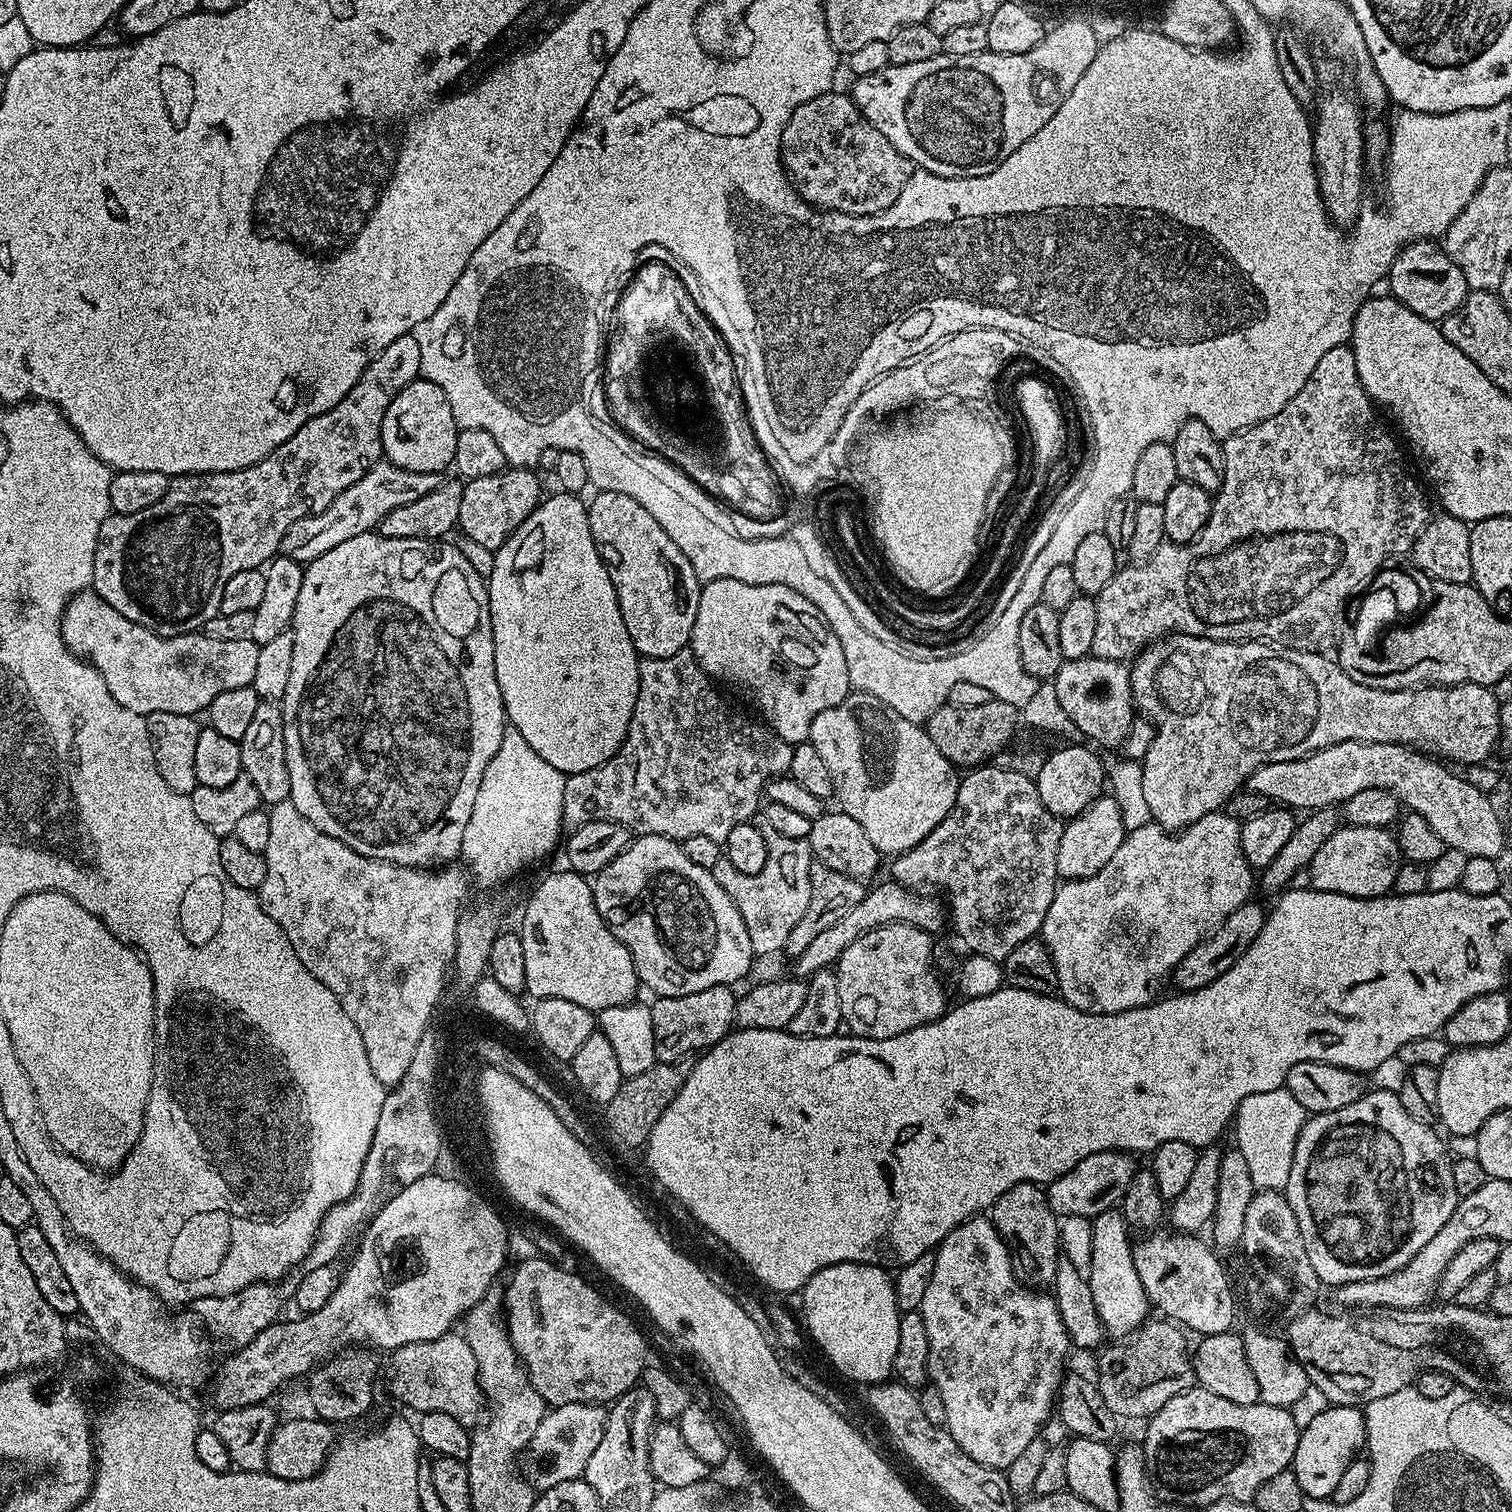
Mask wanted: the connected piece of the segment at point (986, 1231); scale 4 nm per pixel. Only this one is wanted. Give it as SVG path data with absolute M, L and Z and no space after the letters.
M987 1215L971 1216L966 1222L962 1222L934 1249L934 1272L930 1274L930 1286L926 1286L926 1294L922 1294L922 1302L919 1306L919 1314L926 1326L926 1336L929 1339L929 1360L927 1375L930 1384L940 1391L940 1404L944 1407L944 1420L948 1433L958 1442L958 1446L974 1462L982 1462L982 1466L990 1466L1006 1470L1022 1454L1025 1446L1030 1446L1041 1435L1040 1427L1048 1420L1048 1415L1053 1415L1054 1405L1057 1403L1057 1392L1064 1381L1066 1368L1064 1359L1068 1356L1070 1341L1068 1331L1062 1322L1062 1314L1058 1314L1056 1297L1044 1290L1033 1290L1016 1279L1016 1268L1012 1264L1012 1256L1008 1253L1009 1245L1000 1231L994 1227Z

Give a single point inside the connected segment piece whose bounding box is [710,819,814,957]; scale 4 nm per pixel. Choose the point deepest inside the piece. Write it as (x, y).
(770, 902)

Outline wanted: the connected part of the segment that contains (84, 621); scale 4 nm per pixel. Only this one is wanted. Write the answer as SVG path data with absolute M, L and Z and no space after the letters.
M91 590L72 597L60 620L60 633L66 647L87 658L98 674L102 674L110 694L114 694L114 702L142 717L155 712L196 716L192 704L204 700L204 696L196 696L196 684L204 688L204 676L208 676L208 689L214 694L249 687L261 647L249 638L248 652L240 652L244 660L240 664L232 660L232 672L208 672L208 656L216 652L214 638L200 632L155 636L150 630L122 618L114 606L102 602L99 594Z

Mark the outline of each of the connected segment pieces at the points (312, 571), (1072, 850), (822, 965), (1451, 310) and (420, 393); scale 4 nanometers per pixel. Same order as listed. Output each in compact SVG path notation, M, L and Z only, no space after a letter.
M371 531L371 532L367 532L367 533L366 533L366 534L362 534L362 535L361 535L361 536L359 536L359 537L358 537L358 538L350 538L350 542L342 542L342 543L341 543L341 544L340 544L340 545L339 545L339 546L334 546L334 550L326 550L326 554L322 554L322 555L321 555L321 556L319 556L319 557L318 557L318 559L317 559L317 560L309 560L309 561L307 561L307 564L306 564L306 567L305 567L305 568L308 568L308 569L306 569L306 570L305 570L305 569L303 569L303 572L302 572L302 575L301 575L301 578L300 578L300 581L301 581L301 582L302 582L302 591L301 591L301 592L300 592L300 593L299 593L299 594L298 594L298 606L297 606L297 607L296 607L296 609L295 609L295 610L294 610L294 618L293 618L293 619L292 619L292 627L291 627L291 629L290 629L290 631L291 631L291 632L292 632L292 634L293 634L293 638L294 638L294 652L293 652L293 653L292 653L292 655L291 655L291 667L290 667L290 680L289 680L289 682L288 682L288 683L287 683L287 685L286 685L286 688L285 688L285 694L284 694L284 697L283 697L283 699L282 699L282 711L283 711L283 714L284 714L284 737L285 737L285 738L286 738L286 770L290 770L290 799L291 799L291 801L292 801L292 805L293 805L293 806L294 806L294 807L295 807L295 808L296 808L296 809L297 809L297 810L298 810L298 814L302 814L302 818L306 818L306 819L307 819L307 820L309 820L309 821L310 821L310 822L314 822L314 826L318 826L318 830L322 830L322 834L330 834L330 838L338 838L338 842L346 842L346 846L350 846L350 850L354 850L354 851L355 851L355 852L357 852L357 853L358 853L358 854L362 854L362 855L363 855L363 856L369 856L369 857L370 857L370 858L374 858L374 859L375 859L375 860L385 860L385 861L386 861L386 862L390 862L390 863L391 863L391 864L401 864L401 865L402 865L402 866L406 866L406 867L407 867L407 868L426 868L426 869L429 869L429 870L435 870L435 869L437 869L437 868L439 868L439 867L441 867L441 866L448 866L448 865L451 865L451 864L452 864L452 863L453 863L453 861L455 861L455 860L452 860L452 859L454 859L454 858L455 858L455 856L456 856L456 859L457 859L457 857L459 857L459 856L460 856L460 855L461 855L461 853L462 853L462 834L466 834L466 822L470 822L470 810L474 810L474 798L478 798L478 790L479 790L479 789L480 789L480 787L481 787L481 786L482 786L482 774L483 774L483 773L484 773L484 771L485 771L485 770L486 770L486 766L490 766L490 758L494 758L494 754L498 754L498 746L502 746L502 738L503 738L503 737L504 737L504 734L505 734L505 731L506 731L506 717L505 717L505 715L504 715L504 703L503 703L503 702L502 702L502 690L501 690L501 689L500 689L500 687L499 687L499 686L498 686L498 678L497 678L497 677L496 677L496 671L495 671L495 670L494 670L494 634L493 634L493 633L492 633L492 619L491 619L491 618L490 618L490 602L489 602L489 601L488 601L488 585L487 585L487 583L486 583L486 580L485 580L485 577L483 577L483 576L480 576L480 575L479 575L479 574L478 574L478 570L474 570L474 566L470 566L470 558L466 558L466 554L462 554L462 550L461 550L461 549L460 549L460 547L459 547L459 546L457 546L457 545L456 545L456 544L455 544L455 543L452 543L452 544L444 544L444 543L448 543L448 542L441 542L441 541L440 541L440 540L415 540L415 539L414 539L414 538L386 538L386 537L385 537L385 536L382 536L382 535L379 535L379 534L377 534L377 533L376 533L376 532L375 532L375 531Z
M1102 794L1086 810L1071 817L1065 823L1062 830L1062 842L1058 842L1058 866L1056 867L1057 877L1061 881L1081 880L1090 878L1114 858L1118 846L1122 846L1126 829L1123 824L1122 810L1118 802L1111 794Z
M895 882L887 883L880 884L877 888L869 887L858 906L850 906L850 911L843 918L830 922L830 926L826 926L822 934L811 940L810 946L806 946L806 950L802 950L802 954L795 957L797 977L809 978L818 971L831 969L839 960L840 953L846 950L846 946L850 946L850 942L858 942L858 938L871 928L880 928L883 924L913 924L915 928L926 933L936 934L943 924L945 927L946 908L935 895L914 892Z
M1415 240L1413 244L1407 244L1396 255L1392 269L1386 277L1387 284L1387 291L1398 302L1414 310L1414 314L1418 314L1423 320L1433 322L1439 322L1444 317L1459 312L1470 291L1466 274L1462 274L1462 270L1458 270L1455 262L1445 254L1443 247L1432 240Z
M417 378L402 389L398 398L390 402L386 418L382 418L382 446L383 459L394 466L402 466L402 470L443 473L444 468L451 469L454 450L458 446L458 429L454 410L450 410L442 386Z

